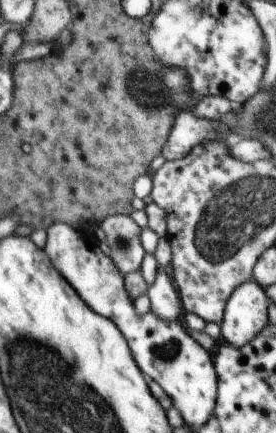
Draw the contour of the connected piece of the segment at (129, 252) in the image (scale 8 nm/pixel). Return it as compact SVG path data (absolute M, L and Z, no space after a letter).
M130 214L107 216L99 227L106 235L106 243L111 249L109 256L119 271L126 276L141 267L145 249L141 246L141 227Z

